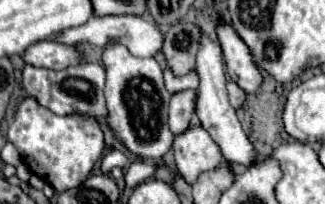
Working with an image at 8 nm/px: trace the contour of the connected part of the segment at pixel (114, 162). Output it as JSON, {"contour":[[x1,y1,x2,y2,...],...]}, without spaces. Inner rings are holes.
{"contour":[[112,150,112,152,108,152,108,156,104,156,104,160,102,160,102,172,106,174,106,170,110,172,112,168,124,168,124,154,122,152,118,152,118,150]]}

